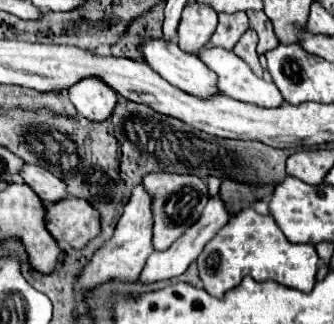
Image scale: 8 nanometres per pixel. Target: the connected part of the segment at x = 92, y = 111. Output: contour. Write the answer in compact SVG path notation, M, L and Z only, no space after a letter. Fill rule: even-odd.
M89 76L69 88L69 98L79 114L89 120L101 122L113 112L117 92L113 92L113 88L109 88L101 78Z

